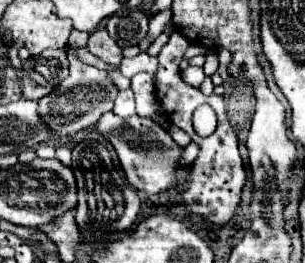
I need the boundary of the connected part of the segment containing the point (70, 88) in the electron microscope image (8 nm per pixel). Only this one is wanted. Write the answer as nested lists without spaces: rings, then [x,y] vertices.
[[[66,48],[66,54],[68,54],[68,62],[70,62],[68,78],[64,82],[60,82],[60,86],[56,90],[52,90],[52,94],[48,94],[40,100],[40,114],[58,138],[74,136],[76,132],[90,128],[104,112],[112,110],[116,94],[118,94],[118,88],[108,78],[108,72],[98,70],[98,68],[78,60],[74,48]]]

